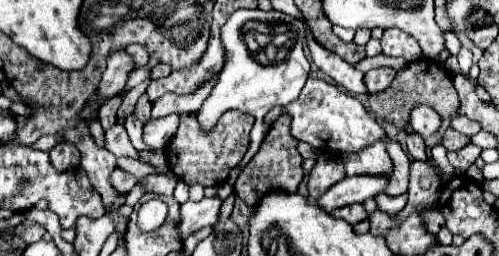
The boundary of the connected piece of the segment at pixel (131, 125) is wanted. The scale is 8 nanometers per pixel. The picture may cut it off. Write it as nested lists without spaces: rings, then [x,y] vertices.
[[[127,116],[125,130],[127,130],[127,134],[129,134],[131,144],[133,144],[139,152],[141,152],[141,150],[149,150],[149,152],[153,152],[153,150],[143,142],[143,122],[137,122],[135,116]]]

